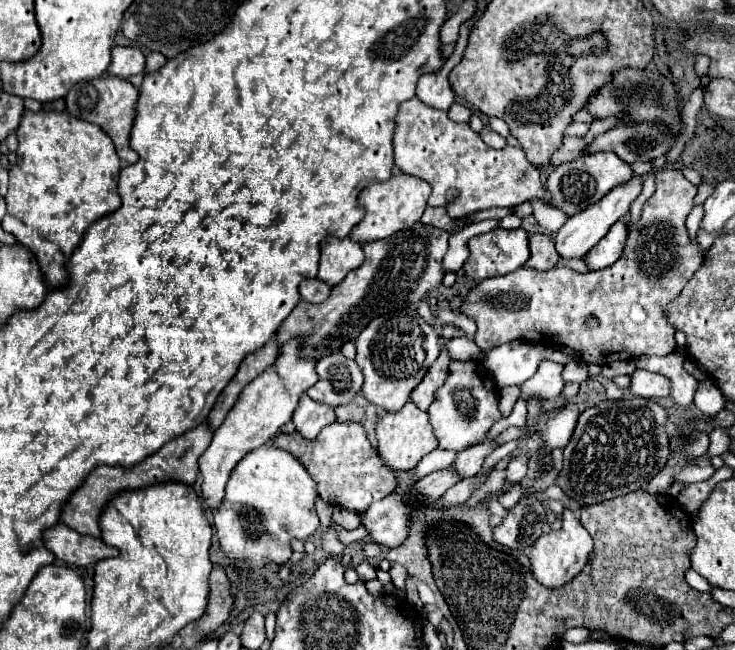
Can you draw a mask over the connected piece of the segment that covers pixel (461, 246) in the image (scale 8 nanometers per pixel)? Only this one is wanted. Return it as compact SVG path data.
M482 220L482 222L474 222L474 224L468 224L464 226L462 230L454 232L450 236L450 248L446 252L446 258L444 258L444 272L448 270L454 270L458 272L464 264L464 260L468 258L468 246L466 242L476 236L476 234L482 234L482 232L490 232L498 226L498 220Z

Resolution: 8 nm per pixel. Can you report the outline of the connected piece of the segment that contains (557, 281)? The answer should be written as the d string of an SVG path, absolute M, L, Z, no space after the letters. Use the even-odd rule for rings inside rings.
M664 168L656 172L656 192L650 196L650 200L644 204L642 220L638 224L628 226L628 242L624 248L624 254L618 258L616 264L580 274L566 266L556 266L552 270L534 270L530 266L522 266L520 270L508 274L508 276L496 276L480 280L476 286L468 290L468 294L462 298L460 312L464 312L468 318L472 318L478 326L478 348L490 350L504 342L514 340L526 340L526 342L542 342L544 346L556 348L556 346L570 346L576 352L580 352L580 358L590 364L612 364L616 360L630 360L638 356L668 356L676 350L674 340L674 328L668 324L668 304L674 302L688 278L702 266L704 254L700 252L698 244L688 238L686 232L686 216L690 214L694 206L696 186L686 180L686 176L676 168ZM586 316L598 318L598 328L590 330L584 328L582 318Z

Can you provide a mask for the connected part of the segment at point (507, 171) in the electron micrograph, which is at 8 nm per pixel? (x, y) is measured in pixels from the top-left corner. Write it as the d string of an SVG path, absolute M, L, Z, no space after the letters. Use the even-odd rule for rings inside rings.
M418 98L400 104L396 116L394 162L402 172L426 180L432 186L428 206L444 206L452 218L464 218L476 210L494 206L514 208L526 200L546 198L540 172L526 160L522 148L490 148L470 124L454 122L448 112L430 108ZM448 190L456 190L458 196L448 200Z

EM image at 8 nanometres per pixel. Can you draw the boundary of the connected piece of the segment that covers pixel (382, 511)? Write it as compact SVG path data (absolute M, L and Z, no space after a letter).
M396 488L390 496L386 496L384 500L378 500L374 502L366 512L360 514L360 520L362 520L362 526L368 530L368 538L384 548L396 548L404 542L406 534L408 534L408 516L410 516L410 510L404 506L404 500L408 498L410 492L404 492L400 488Z

